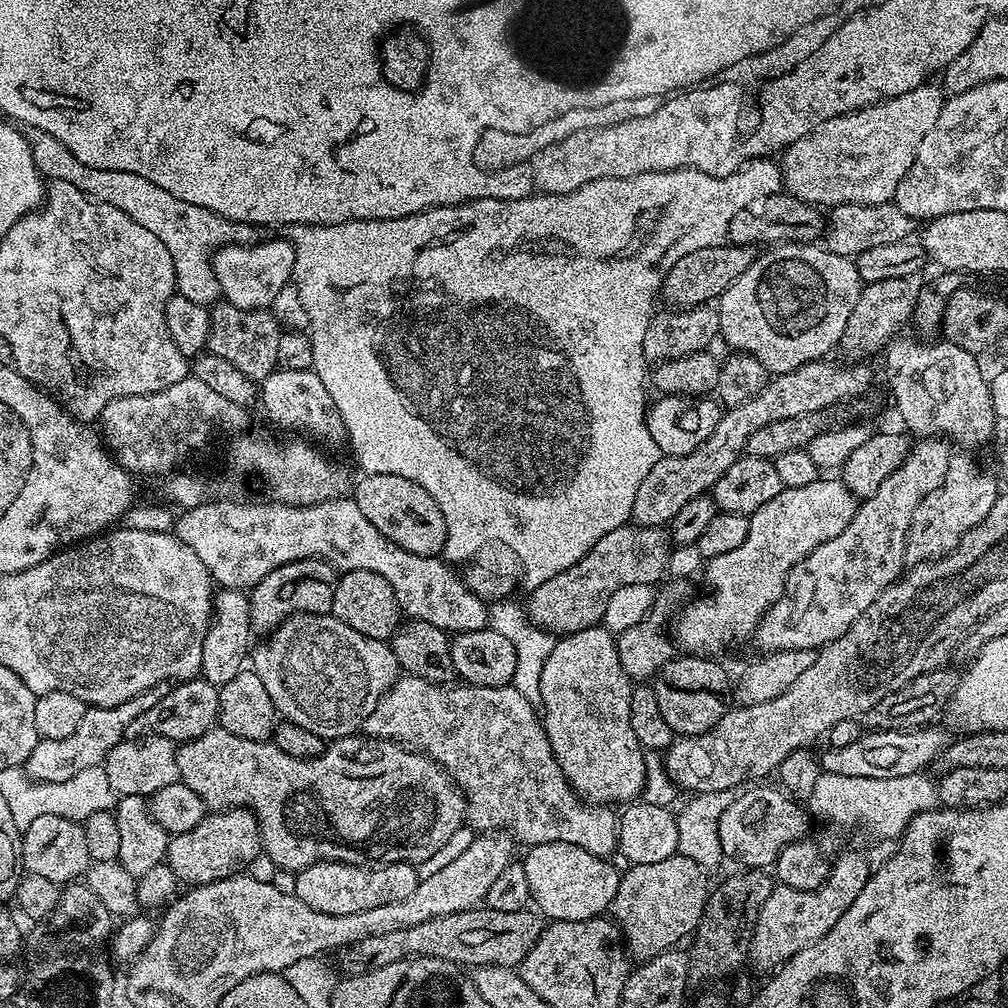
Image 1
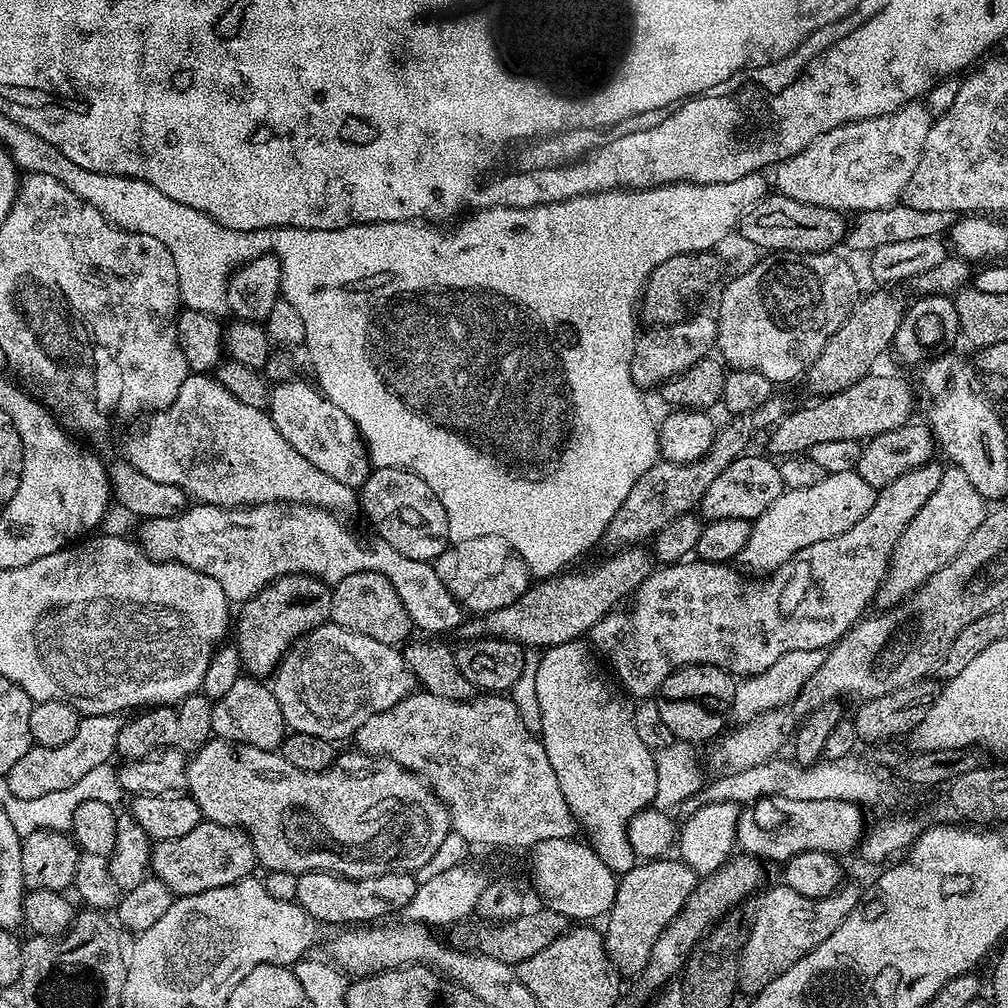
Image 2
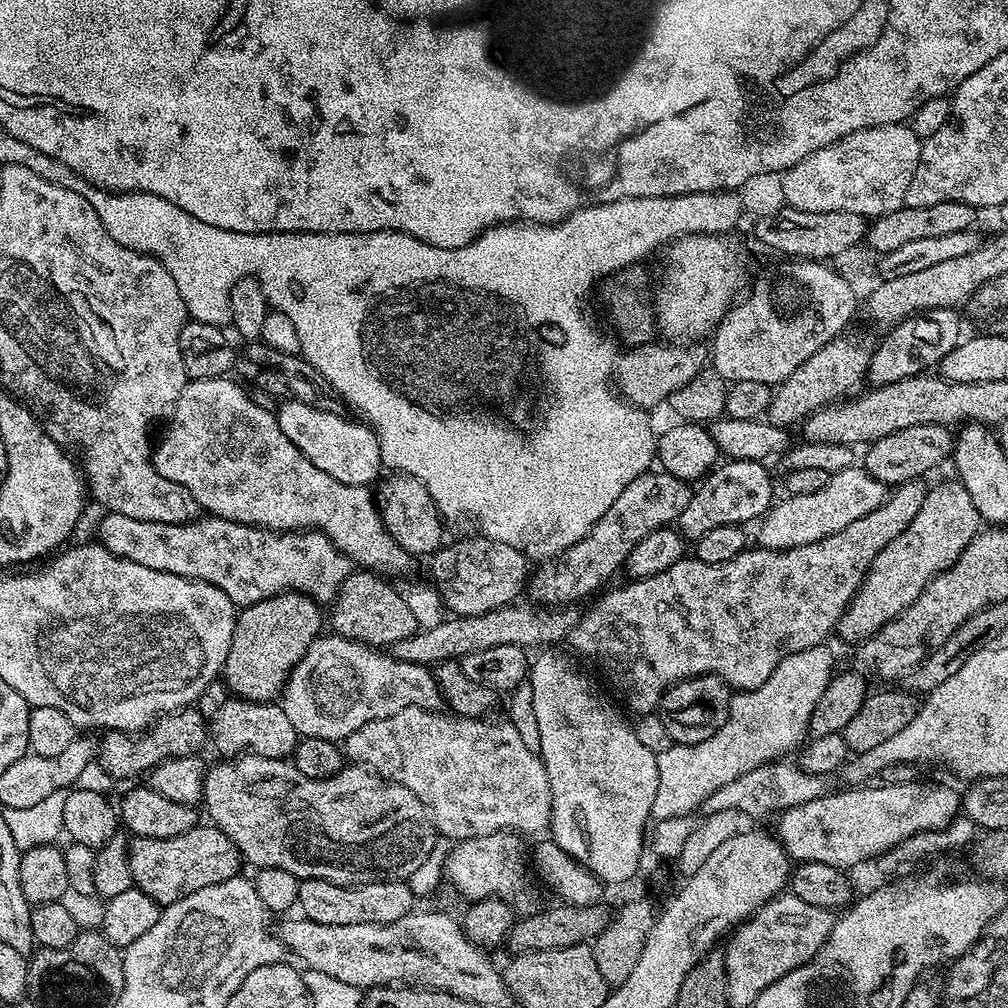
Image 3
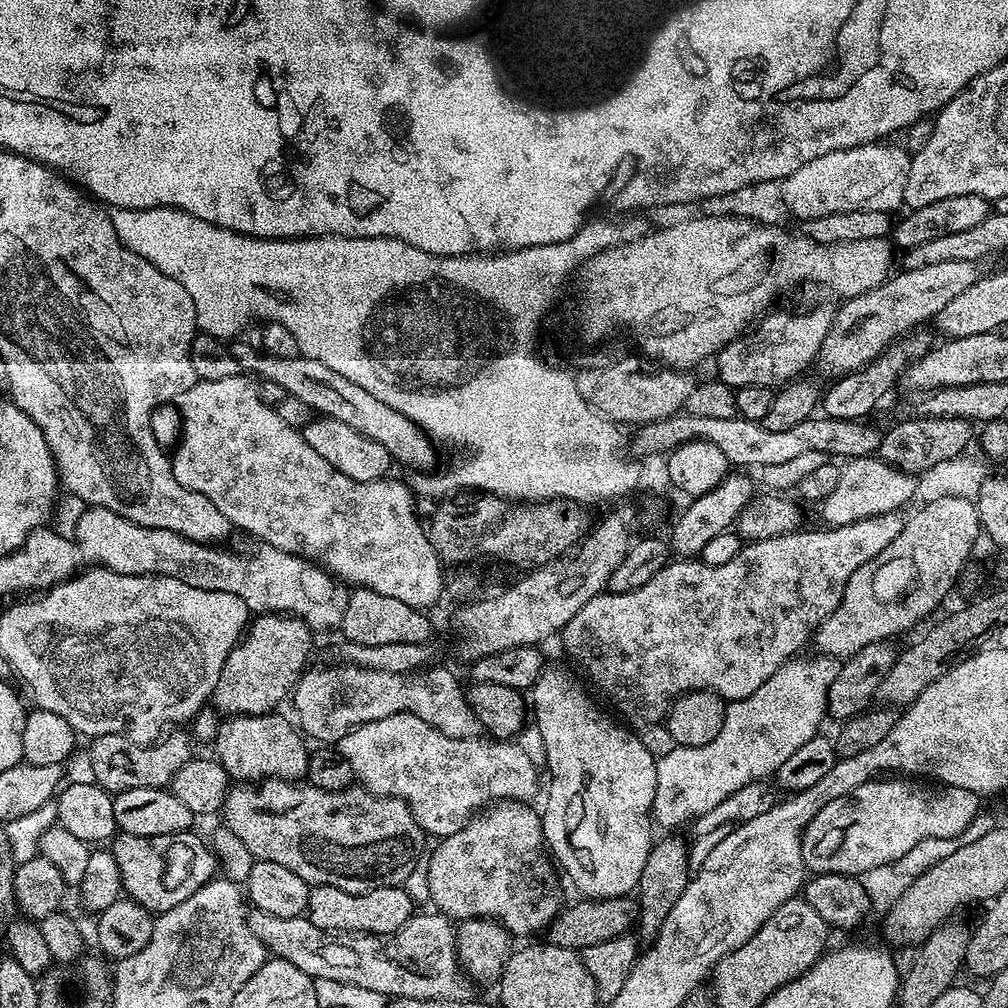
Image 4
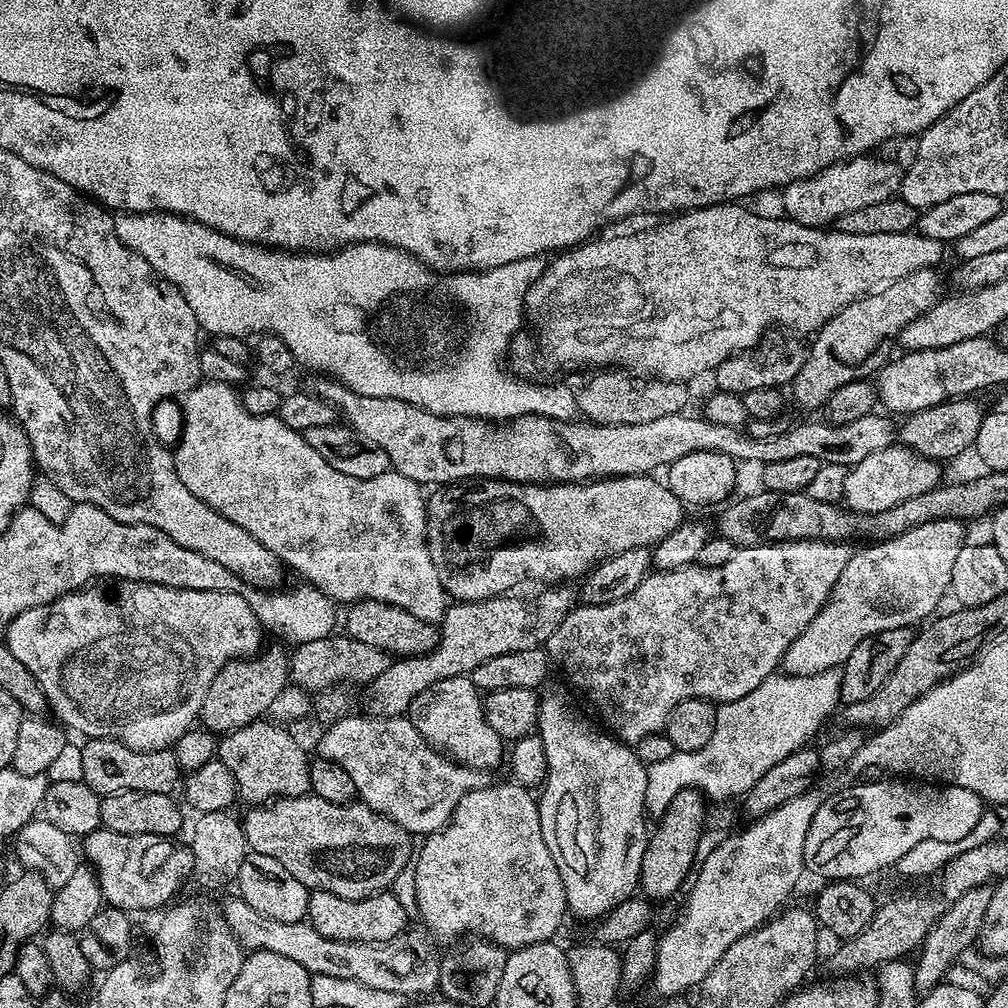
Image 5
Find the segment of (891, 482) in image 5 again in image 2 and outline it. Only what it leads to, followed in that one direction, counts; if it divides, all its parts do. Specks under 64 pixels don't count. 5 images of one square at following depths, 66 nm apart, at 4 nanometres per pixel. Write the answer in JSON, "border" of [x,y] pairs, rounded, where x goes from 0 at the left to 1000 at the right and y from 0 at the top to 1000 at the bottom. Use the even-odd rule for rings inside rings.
{"border":[[[849,467],[822,468],[815,478],[803,482],[800,486],[780,486],[751,516],[746,517],[744,538],[740,538],[740,546],[732,553],[746,569],[765,569],[783,556],[793,553],[800,542],[808,542],[808,538],[815,538],[819,534],[827,534],[847,518],[851,518],[867,502],[870,485],[855,474]]]}

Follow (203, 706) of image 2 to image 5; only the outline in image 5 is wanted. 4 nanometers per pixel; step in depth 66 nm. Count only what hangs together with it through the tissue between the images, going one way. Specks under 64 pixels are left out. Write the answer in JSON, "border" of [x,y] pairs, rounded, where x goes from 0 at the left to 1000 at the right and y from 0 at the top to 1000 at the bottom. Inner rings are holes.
{"border":[[[87,732],[82,735],[80,764],[83,778],[102,792],[118,786],[144,786],[171,790],[180,781],[181,765],[171,744],[162,742],[152,746],[138,746],[116,734]]]}

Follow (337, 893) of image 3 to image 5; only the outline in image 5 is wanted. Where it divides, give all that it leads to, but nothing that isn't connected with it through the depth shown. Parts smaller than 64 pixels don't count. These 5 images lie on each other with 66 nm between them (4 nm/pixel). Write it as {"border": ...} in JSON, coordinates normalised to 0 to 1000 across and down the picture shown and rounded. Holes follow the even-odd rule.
{"border":[[[387,883],[358,893],[335,891],[335,887],[311,884],[307,891],[304,913],[312,923],[315,923],[315,927],[323,927],[323,931],[366,937],[394,932],[400,926],[397,924],[404,919],[407,907],[399,903],[399,895],[395,895],[395,891]]]}

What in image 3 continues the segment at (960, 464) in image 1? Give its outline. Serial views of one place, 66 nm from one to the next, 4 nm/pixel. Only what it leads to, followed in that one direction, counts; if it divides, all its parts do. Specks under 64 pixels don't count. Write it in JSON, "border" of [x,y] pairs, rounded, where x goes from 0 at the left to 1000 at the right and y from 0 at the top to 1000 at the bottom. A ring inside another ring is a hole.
{"border":[[[946,478],[922,483],[915,506],[911,506],[911,514],[907,514],[907,518],[903,518],[903,522],[899,522],[899,526],[895,526],[895,530],[891,530],[891,534],[887,534],[865,559],[849,592],[842,597],[841,606],[833,614],[831,631],[856,637],[873,627],[875,621],[894,611],[913,592],[928,571],[946,562],[973,524],[972,511],[966,506],[966,494],[958,490],[958,482]]]}

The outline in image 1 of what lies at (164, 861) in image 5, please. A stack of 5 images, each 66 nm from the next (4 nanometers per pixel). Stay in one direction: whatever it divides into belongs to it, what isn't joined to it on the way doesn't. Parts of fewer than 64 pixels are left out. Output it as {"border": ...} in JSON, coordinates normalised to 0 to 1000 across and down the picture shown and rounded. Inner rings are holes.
{"border":[[[225,802],[223,806],[207,805],[192,823],[171,829],[165,855],[180,878],[197,879],[239,868],[259,849],[258,819],[254,809],[246,802]]]}

